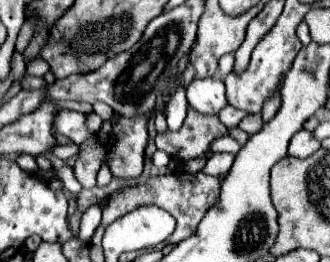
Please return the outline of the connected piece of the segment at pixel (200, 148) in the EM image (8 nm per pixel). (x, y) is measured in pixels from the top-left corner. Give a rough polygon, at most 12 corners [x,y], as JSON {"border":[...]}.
{"border":[[188,108],[178,132],[158,132],[170,158],[202,156],[228,130],[218,116]]}

